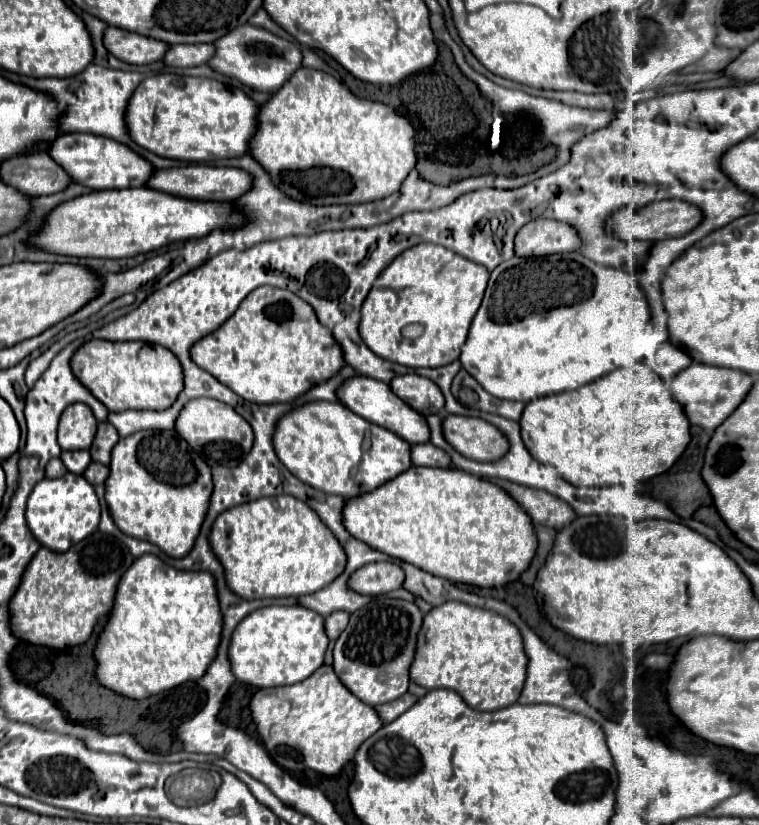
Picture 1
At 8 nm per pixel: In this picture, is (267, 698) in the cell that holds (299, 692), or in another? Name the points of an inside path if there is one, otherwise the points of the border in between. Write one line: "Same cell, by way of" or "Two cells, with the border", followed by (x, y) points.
Same cell, by way of (283, 697)

